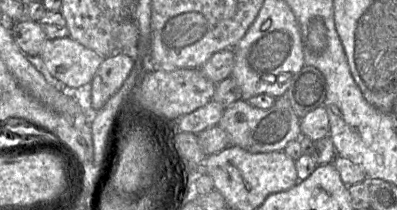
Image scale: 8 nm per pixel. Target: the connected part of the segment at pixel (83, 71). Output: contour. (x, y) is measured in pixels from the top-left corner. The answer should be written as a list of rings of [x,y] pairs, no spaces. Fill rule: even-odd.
[[[70,36],[47,39],[40,55],[45,67],[67,90],[84,90],[107,57]]]

